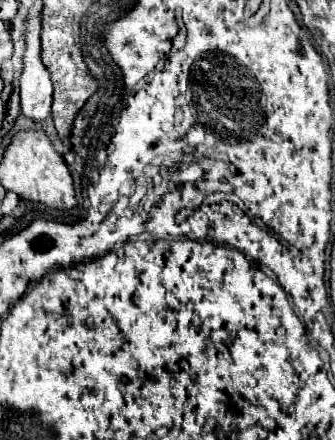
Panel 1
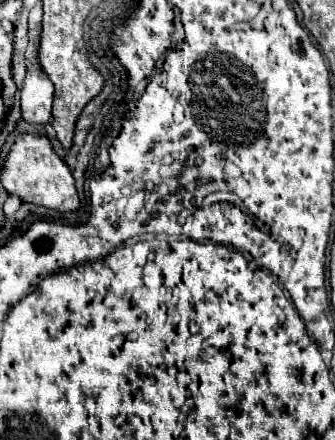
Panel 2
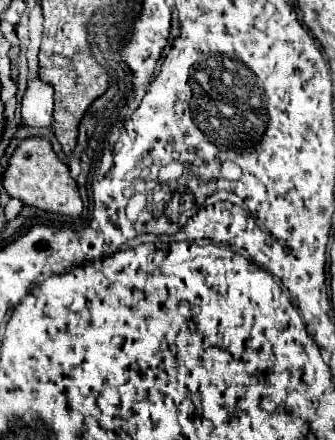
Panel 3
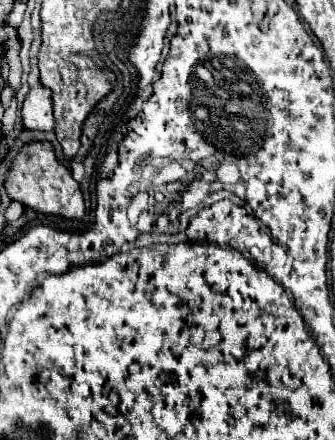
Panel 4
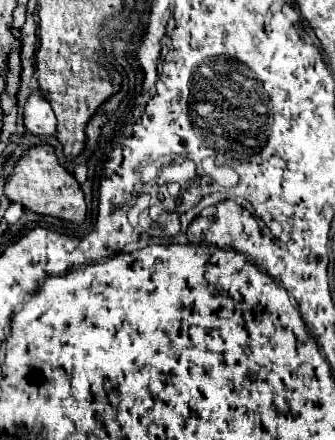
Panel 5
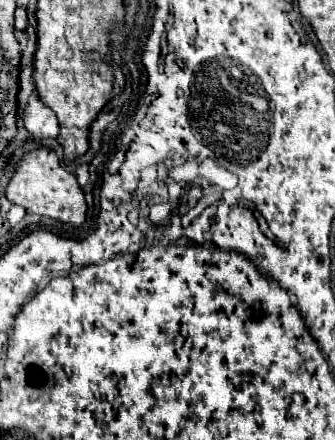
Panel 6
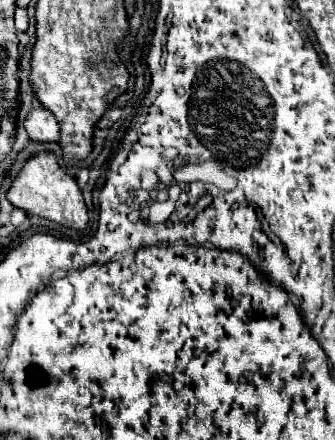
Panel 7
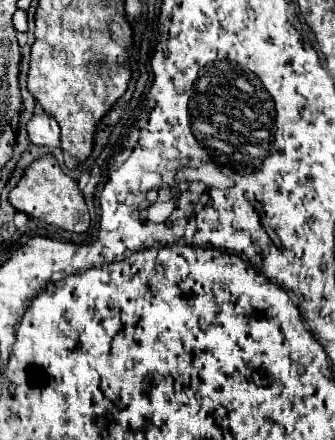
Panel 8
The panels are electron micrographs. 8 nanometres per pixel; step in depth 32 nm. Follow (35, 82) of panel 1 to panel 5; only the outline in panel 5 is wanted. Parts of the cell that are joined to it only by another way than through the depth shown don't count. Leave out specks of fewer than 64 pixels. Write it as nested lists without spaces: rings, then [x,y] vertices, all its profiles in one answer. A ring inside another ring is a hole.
[[[32,90],[24,106],[24,126],[36,136],[56,136],[56,116],[40,90]]]

